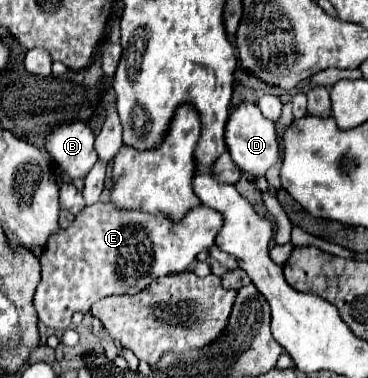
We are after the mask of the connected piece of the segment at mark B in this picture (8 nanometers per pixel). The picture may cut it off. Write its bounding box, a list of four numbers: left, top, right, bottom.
[45,120,97,180]

